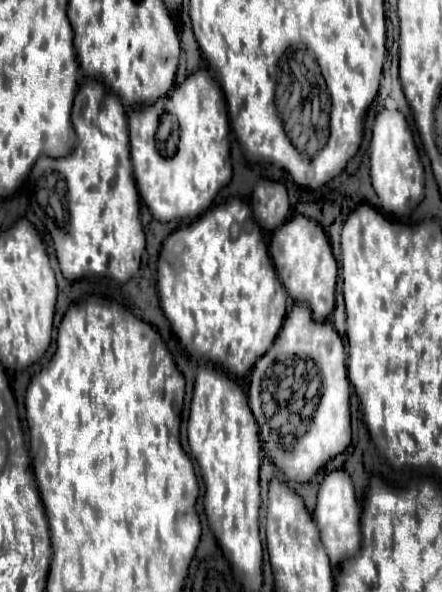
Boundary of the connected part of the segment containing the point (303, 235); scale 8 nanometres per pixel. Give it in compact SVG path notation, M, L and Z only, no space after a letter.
M307 216L289 218L271 238L271 256L275 270L285 284L293 300L305 300L311 306L313 318L317 322L327 320L335 308L335 284L337 284L337 262L331 252L331 244L321 224Z

